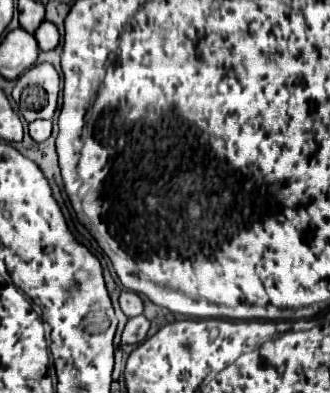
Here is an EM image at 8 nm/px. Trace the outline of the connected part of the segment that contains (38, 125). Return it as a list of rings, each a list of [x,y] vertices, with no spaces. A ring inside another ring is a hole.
[[[35,120],[29,124],[29,134],[35,142],[43,142],[51,136],[51,122],[49,120]]]

